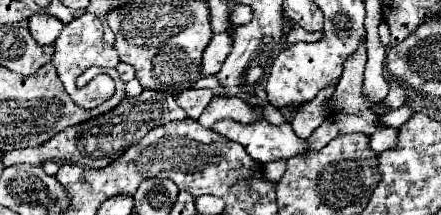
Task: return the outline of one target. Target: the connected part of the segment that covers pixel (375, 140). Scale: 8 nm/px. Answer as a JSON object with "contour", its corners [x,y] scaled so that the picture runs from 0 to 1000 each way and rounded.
{"contour":[[[859,586],[841,633],[837,633],[837,679],[846,707],[868,707],[887,679],[896,679],[900,660],[900,605],[887,605],[887,595],[873,595],[873,586]]]}

